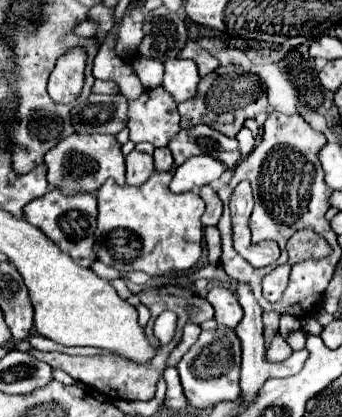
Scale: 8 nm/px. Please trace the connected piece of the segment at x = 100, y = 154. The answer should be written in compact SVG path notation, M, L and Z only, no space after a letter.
M72 134L64 140L60 140L46 156L44 164L48 168L46 180L50 186L58 188L62 194L78 194L78 192L90 192L96 194L96 190L108 180L114 178L120 186L126 184L125 157L122 156L120 144L116 136L102 136L102 134Z

